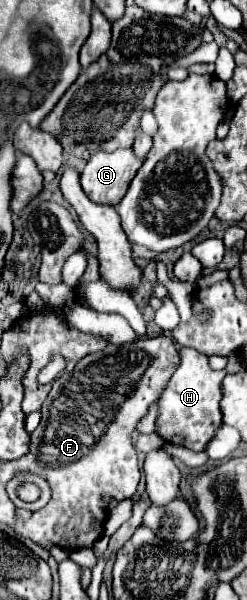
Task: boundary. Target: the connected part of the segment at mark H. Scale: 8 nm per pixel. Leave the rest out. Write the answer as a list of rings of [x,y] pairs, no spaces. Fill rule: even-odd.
[[[180,348],[180,366],[174,370],[168,380],[164,392],[160,394],[158,420],[154,432],[166,442],[186,446],[194,452],[202,452],[208,442],[214,438],[218,428],[222,426],[220,414],[220,386],[226,376],[226,370],[212,370],[208,364],[208,356],[194,348]]]

